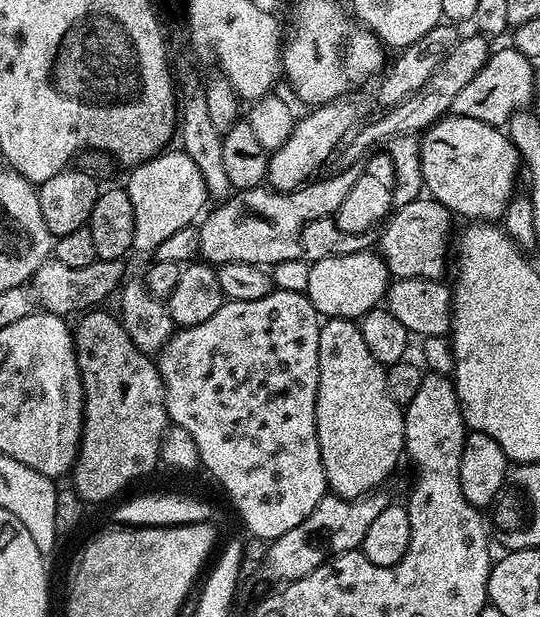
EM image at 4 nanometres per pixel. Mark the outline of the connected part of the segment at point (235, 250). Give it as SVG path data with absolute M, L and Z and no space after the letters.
M365 160L352 163L330 177L317 178L290 193L278 193L271 187L233 192L199 222L199 256L213 267L226 263L271 267L283 261L311 263L367 250L371 246L369 236L346 234L338 229L335 221L344 199L362 177L365 165Z

